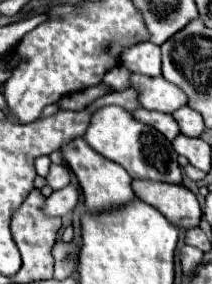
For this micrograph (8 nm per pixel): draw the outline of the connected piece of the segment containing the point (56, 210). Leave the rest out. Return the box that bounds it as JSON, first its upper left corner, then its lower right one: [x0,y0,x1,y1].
[45,185,79,215]

